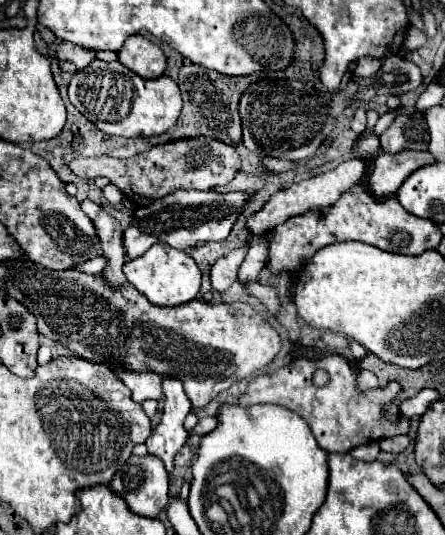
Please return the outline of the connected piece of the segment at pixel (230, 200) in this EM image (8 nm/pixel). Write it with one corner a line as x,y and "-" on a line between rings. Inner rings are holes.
180,190
174,192
172,196
164,196
154,204
140,208
142,222
132,222
122,236
124,252
130,260
134,260
156,242
166,242
172,248
186,250
210,240
216,242
224,240
230,234
248,196
250,196
248,192
218,194
218,192
196,192
196,190

